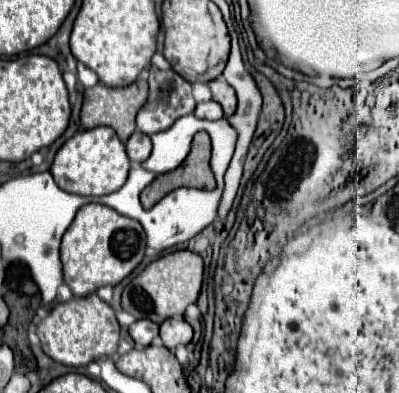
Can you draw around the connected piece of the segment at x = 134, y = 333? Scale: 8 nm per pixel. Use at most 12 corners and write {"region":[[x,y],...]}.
{"region":[[140,319],[130,327],[136,347],[158,337],[158,325]]}

